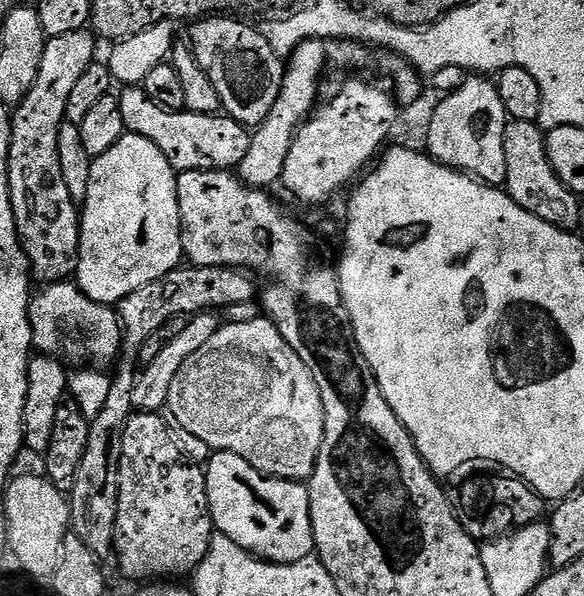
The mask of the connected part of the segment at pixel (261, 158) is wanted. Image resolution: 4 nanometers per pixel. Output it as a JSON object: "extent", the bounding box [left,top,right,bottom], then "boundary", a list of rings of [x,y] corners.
{"extent":[239,40,365,190],"boundary":[[[305,40],[288,57],[279,98],[275,98],[271,114],[267,114],[267,118],[263,118],[263,122],[252,129],[247,154],[243,154],[243,162],[239,165],[239,175],[250,188],[269,190],[273,183],[276,185],[280,181],[291,142],[301,125],[315,111],[318,103],[317,83],[320,82],[325,67],[328,64],[338,64],[341,68],[361,68],[365,64],[365,51],[365,44],[354,43],[352,40]]]}

